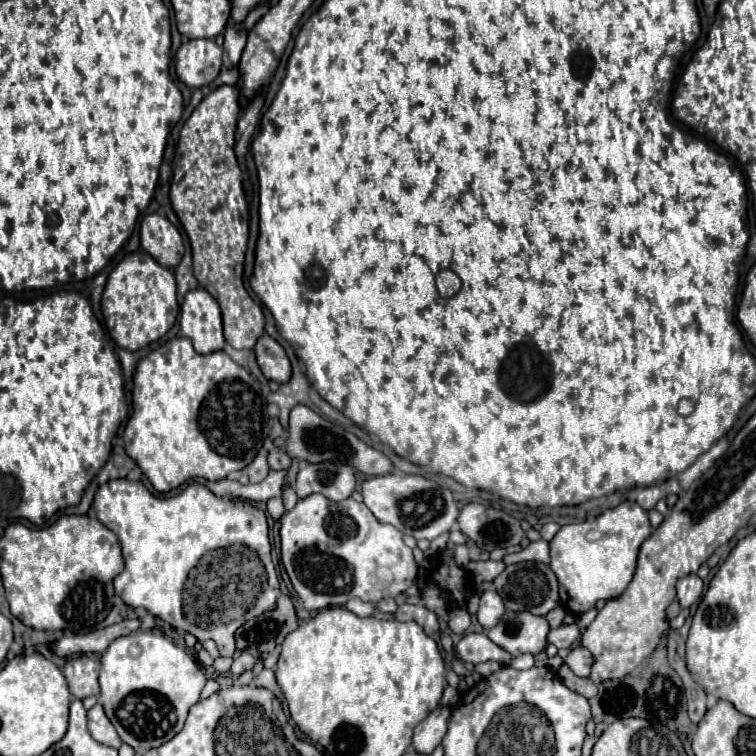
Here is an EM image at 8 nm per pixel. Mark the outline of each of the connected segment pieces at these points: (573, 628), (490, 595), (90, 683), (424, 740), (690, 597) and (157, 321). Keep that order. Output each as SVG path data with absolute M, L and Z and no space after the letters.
M564 623L558 629L552 629L548 643L554 643L558 649L572 649L580 639L580 629L576 623Z
M484 591L480 597L480 609L478 609L478 621L484 629L490 629L496 625L496 621L504 615L504 603L496 591Z
M96 653L92 654L81 654L72 658L66 659L64 667L62 667L62 673L68 681L68 687L70 687L70 693L78 699L84 699L84 697L90 697L90 695L100 695L100 687L98 687L98 671L100 671L99 655Z
M438 705L424 721L420 721L420 725L416 725L412 745L418 753L430 755L440 745L440 741L448 731L450 715L452 715L452 707Z
M690 573L690 575L682 577L682 579L678 579L678 583L676 583L676 593L678 593L680 605L682 605L684 609L690 607L694 601L700 599L702 589L704 589L704 583L702 583L702 579L700 579L696 573Z
M134 251L128 253L108 275L100 309L104 315L106 329L110 337L128 351L142 349L160 337L174 325L178 315L176 301L176 279L174 273L158 265L148 253Z

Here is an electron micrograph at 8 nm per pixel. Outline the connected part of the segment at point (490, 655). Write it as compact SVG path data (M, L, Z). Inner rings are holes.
M470 633L462 637L462 641L456 645L456 651L460 653L462 661L478 665L484 661L498 661L502 665L510 665L512 655L504 653L496 643L492 643L486 633Z

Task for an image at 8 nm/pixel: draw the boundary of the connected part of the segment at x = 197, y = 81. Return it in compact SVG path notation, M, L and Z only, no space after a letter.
M192 39L176 51L176 75L188 87L210 85L222 69L222 47L212 39Z

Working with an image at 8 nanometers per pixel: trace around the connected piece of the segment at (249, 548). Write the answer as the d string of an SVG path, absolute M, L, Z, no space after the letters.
M112 479L106 485L102 485L96 495L94 495L94 509L96 509L96 517L118 535L120 545L122 545L122 557L126 561L126 567L120 575L114 577L114 589L116 593L122 597L122 601L130 607L144 607L146 611L150 611L152 615L156 615L158 619L168 621L174 629L178 631L186 631L192 633L200 643L204 643L206 639L212 639L218 645L218 651L222 657L232 657L236 651L236 641L234 641L234 633L240 625L244 625L244 621L268 611L276 607L276 599L280 597L280 581L274 569L274 563L270 559L270 541L268 541L268 523L266 523L266 515L264 511L256 509L254 505L250 505L248 501L240 501L240 499L226 499L226 497L216 497L212 491L208 491L204 485L200 483L190 483L182 493L174 495L174 497L156 497L152 495L146 485L142 481L128 481L128 479Z

